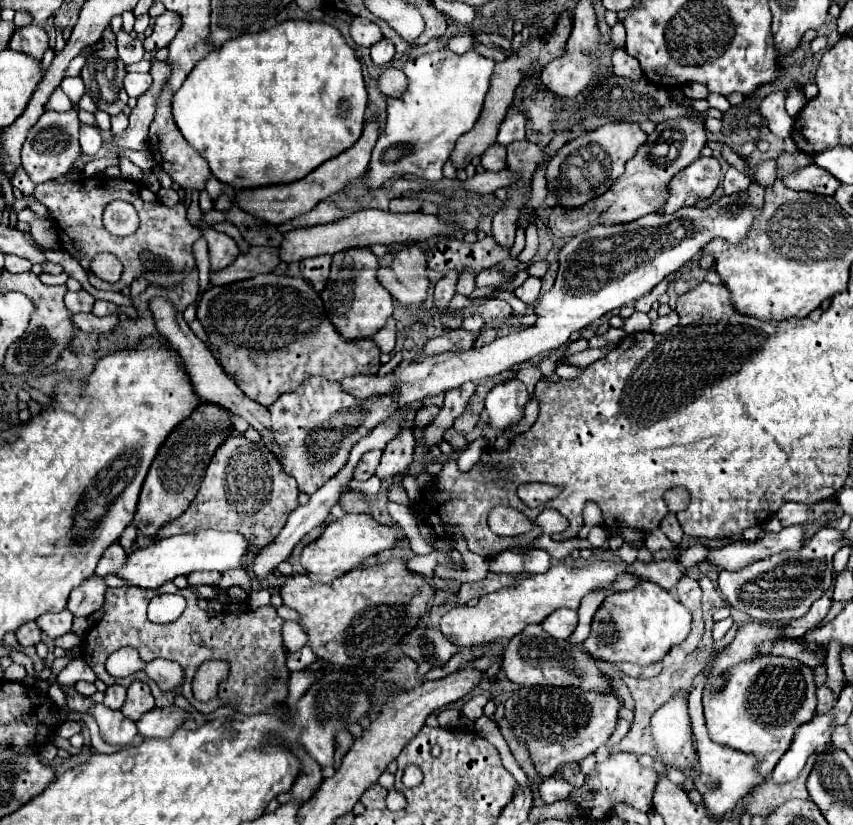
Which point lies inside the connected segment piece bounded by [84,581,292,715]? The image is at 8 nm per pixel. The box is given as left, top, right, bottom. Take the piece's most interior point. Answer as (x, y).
(251, 641)

